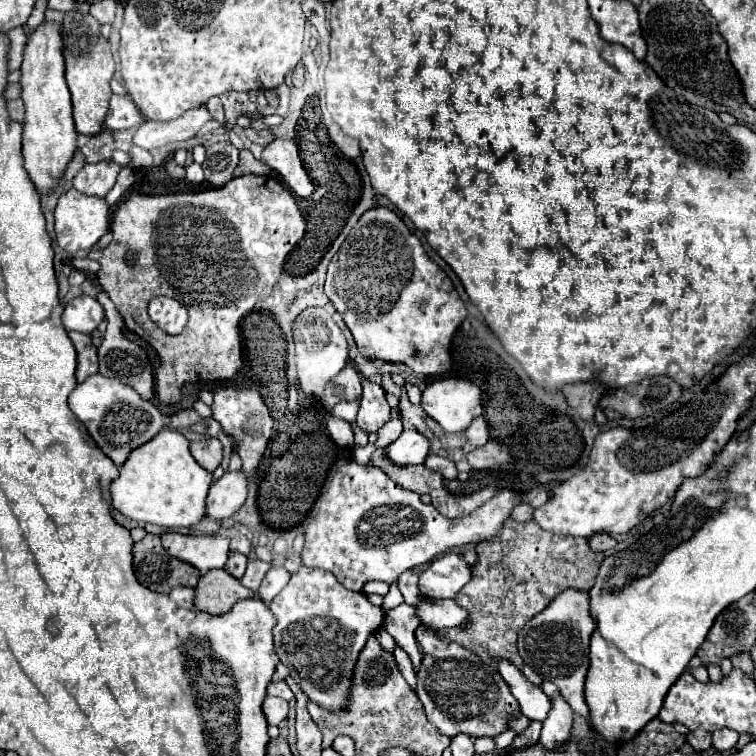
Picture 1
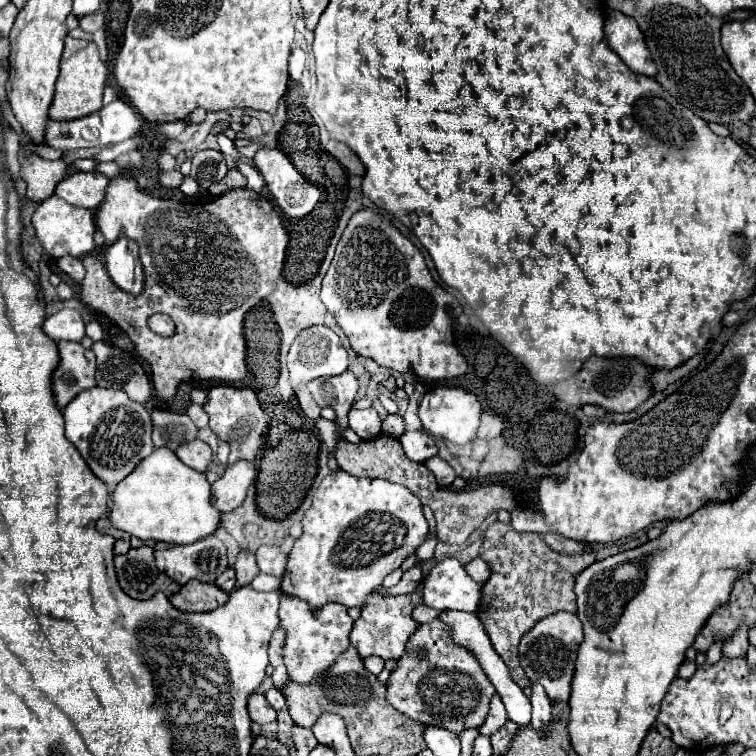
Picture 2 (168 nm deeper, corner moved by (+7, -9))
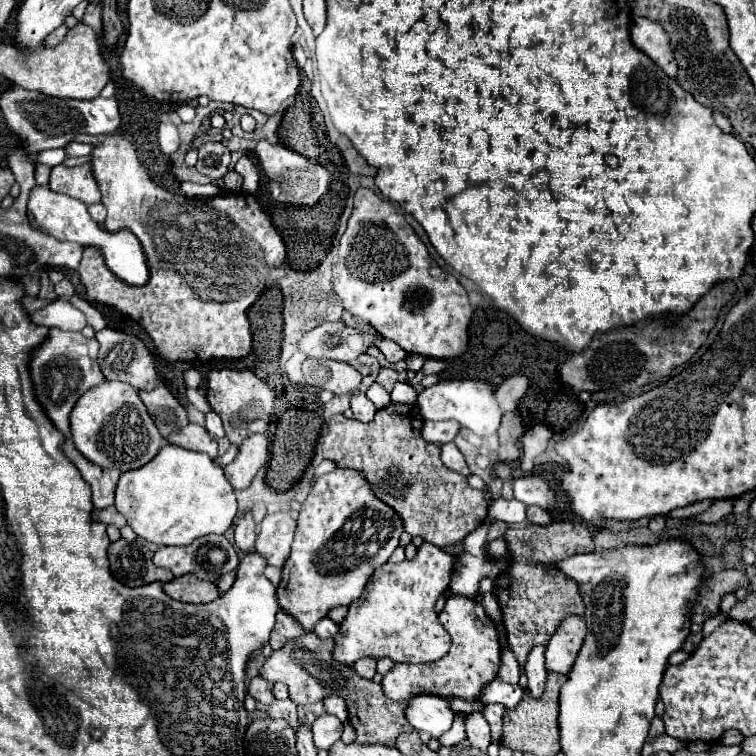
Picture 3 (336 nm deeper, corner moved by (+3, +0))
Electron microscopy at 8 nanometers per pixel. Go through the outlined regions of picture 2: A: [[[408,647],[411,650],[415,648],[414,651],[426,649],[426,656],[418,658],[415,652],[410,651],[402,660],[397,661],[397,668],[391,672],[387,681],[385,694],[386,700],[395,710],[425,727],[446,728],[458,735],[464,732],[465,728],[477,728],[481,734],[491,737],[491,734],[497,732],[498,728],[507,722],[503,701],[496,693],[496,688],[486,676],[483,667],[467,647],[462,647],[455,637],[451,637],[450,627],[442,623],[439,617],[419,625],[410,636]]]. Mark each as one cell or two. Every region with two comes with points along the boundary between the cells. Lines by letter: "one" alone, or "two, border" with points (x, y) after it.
A: two, border (495, 692), (490, 698), (487, 713), (479, 728)

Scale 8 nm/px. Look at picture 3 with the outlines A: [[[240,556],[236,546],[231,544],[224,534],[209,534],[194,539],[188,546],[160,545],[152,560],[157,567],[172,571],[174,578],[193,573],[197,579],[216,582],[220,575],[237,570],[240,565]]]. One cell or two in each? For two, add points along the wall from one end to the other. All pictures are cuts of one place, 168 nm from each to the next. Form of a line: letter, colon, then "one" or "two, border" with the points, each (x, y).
A: one

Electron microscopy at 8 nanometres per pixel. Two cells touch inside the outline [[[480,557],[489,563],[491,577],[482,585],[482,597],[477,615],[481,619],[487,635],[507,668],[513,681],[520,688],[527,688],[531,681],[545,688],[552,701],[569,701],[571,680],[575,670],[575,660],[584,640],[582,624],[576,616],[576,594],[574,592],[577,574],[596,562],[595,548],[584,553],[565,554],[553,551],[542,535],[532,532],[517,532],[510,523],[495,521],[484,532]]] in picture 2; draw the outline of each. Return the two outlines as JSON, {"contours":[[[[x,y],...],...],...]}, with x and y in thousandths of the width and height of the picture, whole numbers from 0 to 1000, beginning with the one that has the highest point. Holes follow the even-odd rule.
{"contours":[[[[655,689],[640,704],[635,737],[647,745],[649,763],[638,774],[638,790],[631,813],[644,840],[688,910],[702,906],[688,878],[687,854],[690,841],[728,812],[747,808],[763,811],[759,783],[763,759],[788,743],[787,725],[772,731],[747,733],[731,729],[717,708],[684,704],[675,692]]],[[[747,808],[722,815],[709,829],[689,843],[688,878],[700,896],[700,901],[710,901],[716,905],[730,927],[753,927],[761,873],[771,847],[772,839],[766,816],[762,815],[762,811]]]]}

